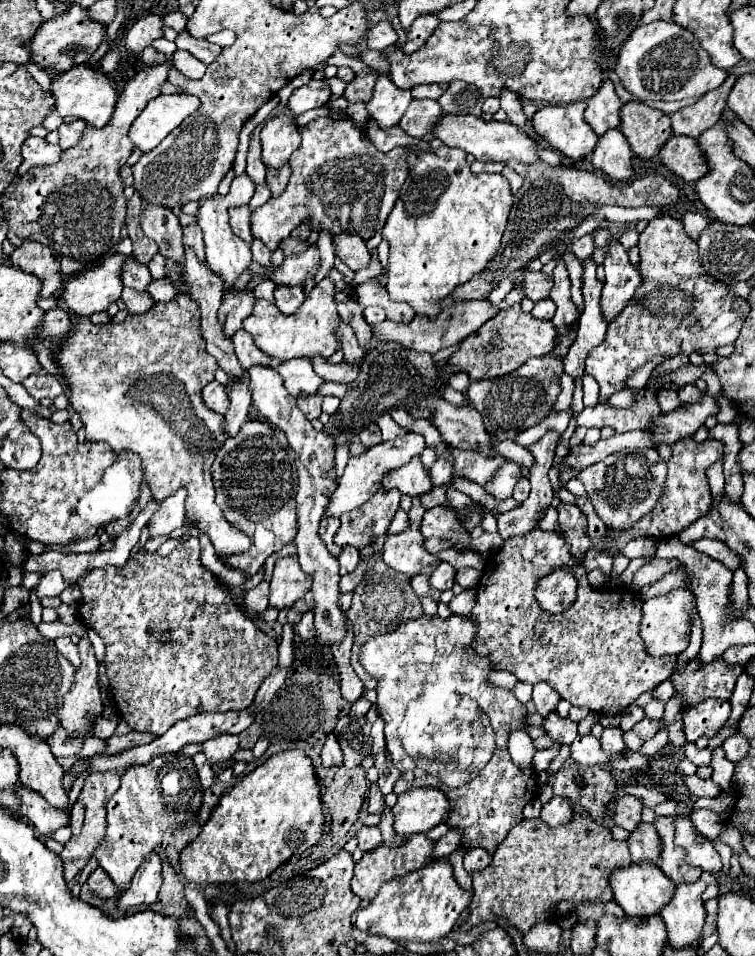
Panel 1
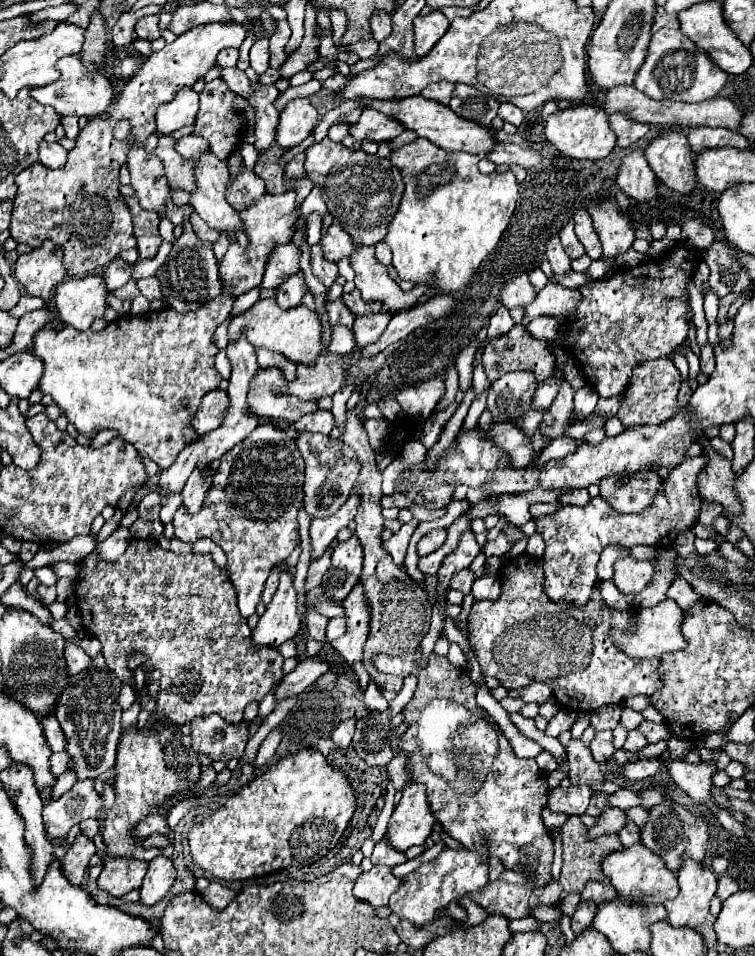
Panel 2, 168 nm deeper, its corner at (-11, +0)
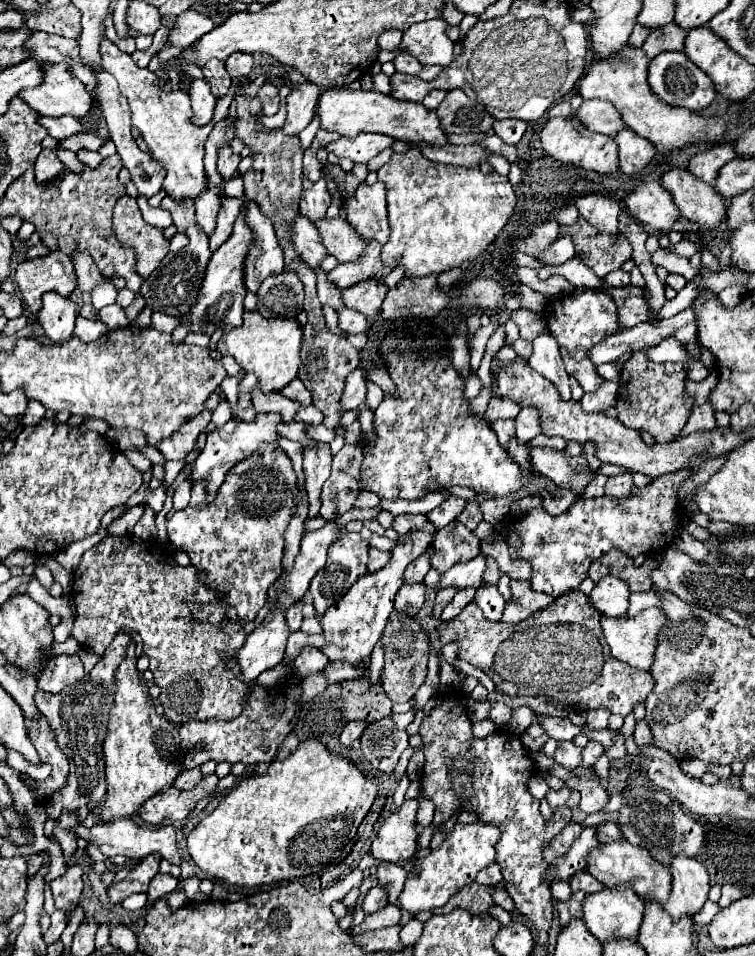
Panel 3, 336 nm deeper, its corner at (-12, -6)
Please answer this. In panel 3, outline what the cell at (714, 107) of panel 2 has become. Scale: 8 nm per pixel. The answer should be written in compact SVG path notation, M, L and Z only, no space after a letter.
M602 99L582 101L582 105L572 117L578 119L586 129L594 133L604 133L610 137L614 137L618 131L624 129L624 121L620 113L616 113L610 101L602 101Z

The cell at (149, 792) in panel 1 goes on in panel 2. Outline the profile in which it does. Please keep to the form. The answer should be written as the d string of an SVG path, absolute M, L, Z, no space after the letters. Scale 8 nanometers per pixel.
M157 727L149 729L149 733L133 729L119 741L115 767L115 805L105 819L103 831L105 853L107 857L131 857L139 845L139 839L135 839L135 827L151 813L165 815L165 803L177 793L197 789L201 775L199 755L191 749L191 737L175 727Z

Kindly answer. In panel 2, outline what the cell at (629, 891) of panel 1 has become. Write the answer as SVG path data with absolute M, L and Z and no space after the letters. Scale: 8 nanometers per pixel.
M635 845L629 849L623 849L621 853L611 853L607 859L603 859L603 871L611 879L611 885L617 889L619 897L625 901L635 903L665 903L669 899L675 899L679 895L677 875L669 871L651 849L645 845Z

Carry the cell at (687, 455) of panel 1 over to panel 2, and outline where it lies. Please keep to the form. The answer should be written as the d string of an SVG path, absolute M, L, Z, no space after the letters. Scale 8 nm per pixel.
M707 455L689 457L679 463L669 477L663 481L655 503L643 513L621 515L611 509L611 505L601 499L593 497L587 505L565 505L559 511L537 517L537 531L545 539L545 553L543 553L543 569L545 569L545 583L543 589L551 601L559 601L569 597L575 607L583 607L591 599L593 585L597 583L597 563L599 555L605 547L617 545L631 549L635 545L651 545L651 547L671 547L673 541L681 531L693 529L699 521L701 513L701 495L697 491L697 475L705 469Z

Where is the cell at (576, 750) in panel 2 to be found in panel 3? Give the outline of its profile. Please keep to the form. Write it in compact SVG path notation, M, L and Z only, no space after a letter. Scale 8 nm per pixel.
M560 741L554 751L554 761L572 771L580 765L580 753L582 753L582 749L578 745L574 745L574 741Z

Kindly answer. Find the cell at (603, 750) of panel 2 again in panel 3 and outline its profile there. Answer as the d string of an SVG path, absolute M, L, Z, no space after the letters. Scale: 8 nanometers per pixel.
M588 741L588 745L586 745L586 747L584 747L584 751L582 751L582 759L584 759L584 761L582 761L582 765L584 765L584 767L594 765L602 753L604 753L604 747L602 747L600 743Z

